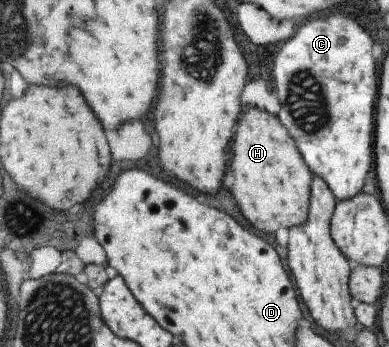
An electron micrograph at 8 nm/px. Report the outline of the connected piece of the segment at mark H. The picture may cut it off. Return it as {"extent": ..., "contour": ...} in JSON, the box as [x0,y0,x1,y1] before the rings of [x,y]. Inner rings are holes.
{"extent":[230,108,311,234],"contour":[[[251,108],[247,110],[241,120],[239,120],[239,128],[235,128],[235,144],[230,154],[233,154],[233,162],[231,162],[231,172],[235,176],[235,184],[232,186],[232,195],[238,204],[240,212],[245,216],[251,226],[255,227],[265,234],[274,234],[281,227],[288,230],[295,226],[303,226],[310,216],[311,201],[311,173],[310,165],[307,164],[302,156],[298,144],[291,138],[291,134],[287,132],[287,128],[271,114]]]}

